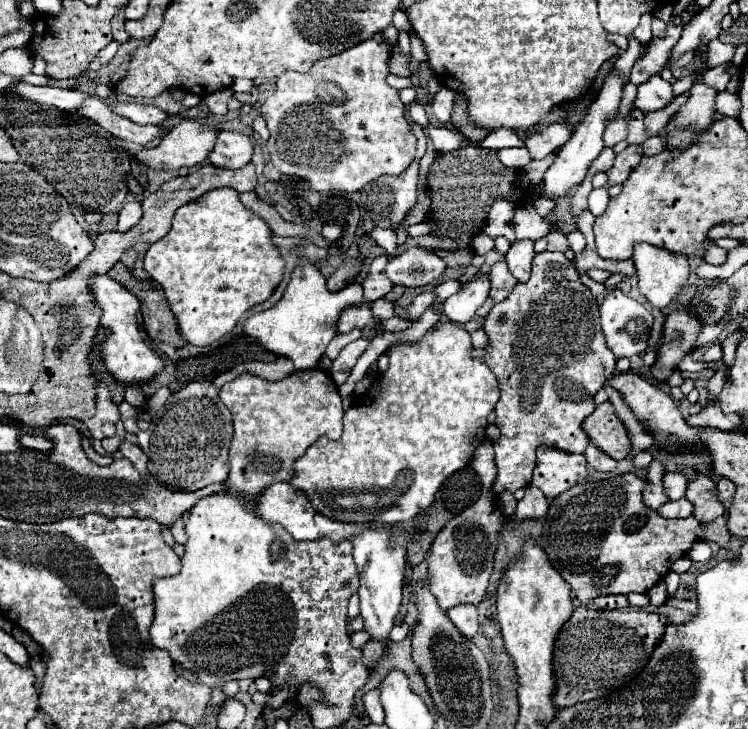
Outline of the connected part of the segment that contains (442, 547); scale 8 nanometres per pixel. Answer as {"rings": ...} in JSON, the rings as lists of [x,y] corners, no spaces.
{"rings":[[[487,439],[483,445],[477,447],[471,467],[481,475],[483,493],[477,503],[463,509],[457,517],[453,517],[435,537],[427,553],[427,577],[429,577],[429,591],[435,595],[439,607],[445,611],[457,603],[473,603],[477,605],[487,589],[489,575],[493,571],[493,555],[497,549],[497,533],[501,525],[501,511],[495,505],[491,485],[497,475],[497,467],[493,461],[493,443]]]}

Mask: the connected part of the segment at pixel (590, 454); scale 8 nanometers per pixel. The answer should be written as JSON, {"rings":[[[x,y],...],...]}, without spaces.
{"rings":[[[589,445],[585,449],[585,457],[587,457],[587,463],[595,469],[595,471],[613,471],[617,461],[613,461],[611,457],[607,457],[603,451],[599,451],[595,445]]]}

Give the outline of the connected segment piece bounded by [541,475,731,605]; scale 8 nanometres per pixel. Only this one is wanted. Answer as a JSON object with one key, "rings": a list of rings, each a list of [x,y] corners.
{"rings":[[[621,475],[621,477],[613,477],[611,481],[609,481],[609,479],[603,479],[603,481],[595,481],[595,483],[585,481],[585,483],[579,483],[579,485],[571,487],[571,489],[565,491],[565,493],[561,493],[561,495],[551,503],[551,507],[549,507],[549,511],[547,511],[547,517],[545,517],[545,523],[543,523],[541,547],[543,547],[543,551],[549,555],[549,561],[551,561],[553,567],[559,571],[559,575],[571,585],[571,591],[573,591],[575,599],[579,599],[583,605],[589,605],[591,601],[595,601],[597,597],[603,597],[603,595],[647,593],[653,585],[657,585],[657,583],[669,573],[671,565],[673,565],[679,557],[683,557],[683,555],[689,551],[691,543],[697,541],[697,539],[715,541],[715,543],[727,547],[731,535],[729,535],[729,531],[727,531],[727,519],[725,519],[725,517],[717,517],[715,521],[711,521],[711,523],[707,523],[707,525],[699,525],[699,523],[695,521],[695,517],[687,517],[687,519],[665,519],[665,517],[661,517],[657,511],[651,511],[651,509],[647,509],[647,507],[643,505],[643,501],[641,501],[641,491],[643,491],[643,487],[645,487],[645,481],[639,479],[637,475]]]}

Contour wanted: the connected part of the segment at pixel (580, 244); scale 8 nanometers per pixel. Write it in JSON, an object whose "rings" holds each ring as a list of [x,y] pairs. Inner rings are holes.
{"rings":[[[571,231],[567,233],[567,241],[569,241],[569,247],[575,251],[575,253],[581,253],[585,249],[585,237],[581,231]]]}

